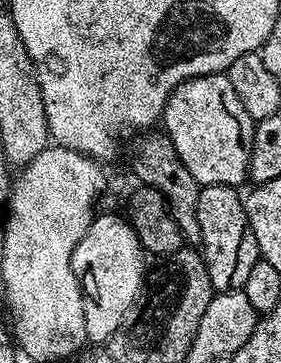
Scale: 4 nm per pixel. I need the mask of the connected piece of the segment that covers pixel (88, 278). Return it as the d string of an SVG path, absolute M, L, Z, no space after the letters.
M97 214L90 229L86 229L82 241L78 241L72 254L72 268L84 295L89 344L107 344L118 325L122 325L126 313L130 313L130 305L134 305L146 278L144 259L146 260L146 252L138 239L138 233L123 214Z

